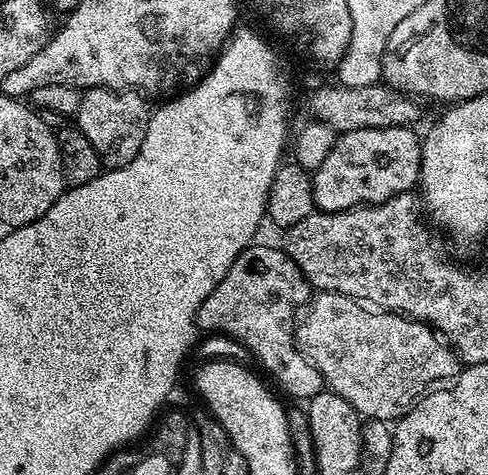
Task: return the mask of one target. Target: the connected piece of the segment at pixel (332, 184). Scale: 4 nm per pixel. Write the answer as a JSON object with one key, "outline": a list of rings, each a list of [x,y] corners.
{"outline":[[[410,127],[343,131],[335,138],[332,153],[328,153],[324,165],[312,174],[314,206],[320,211],[347,211],[413,192],[419,186],[422,174],[419,132]]]}

